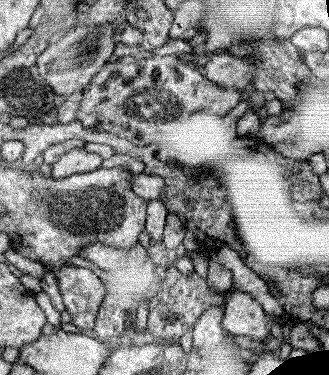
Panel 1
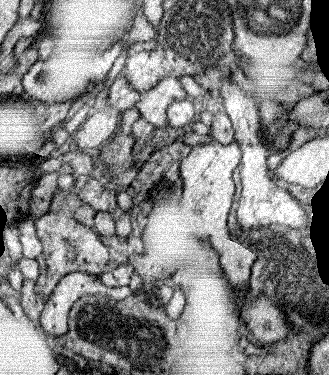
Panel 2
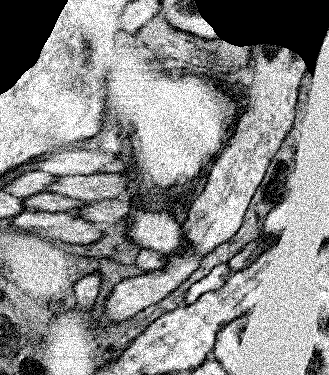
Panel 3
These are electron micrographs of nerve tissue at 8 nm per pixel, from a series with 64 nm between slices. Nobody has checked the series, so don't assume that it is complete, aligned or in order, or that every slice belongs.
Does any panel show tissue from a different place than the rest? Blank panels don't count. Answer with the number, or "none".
3

